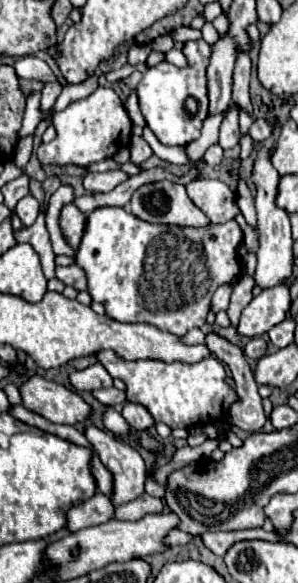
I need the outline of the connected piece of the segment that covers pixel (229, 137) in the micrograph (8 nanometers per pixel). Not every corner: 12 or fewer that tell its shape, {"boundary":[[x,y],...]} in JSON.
{"boundary":[[238,105],[224,111],[220,125],[220,147],[238,143]]}

